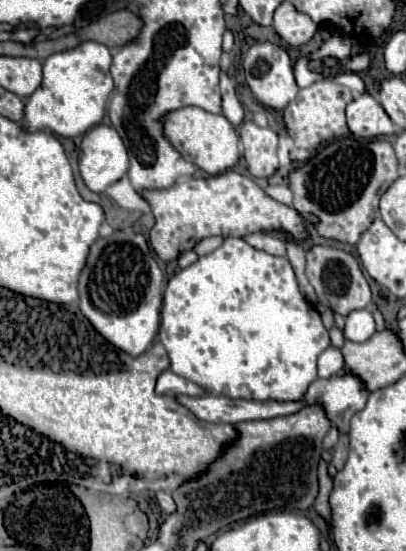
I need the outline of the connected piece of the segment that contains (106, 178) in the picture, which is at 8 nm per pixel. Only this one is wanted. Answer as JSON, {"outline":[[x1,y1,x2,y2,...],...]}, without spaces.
{"outline":[[98,124,92,130,88,130,84,134,82,148,80,148,80,174,86,186,92,192,104,192,110,184,126,176,126,172,128,172,128,152,124,148,120,134,116,134,116,130,106,124]]}

